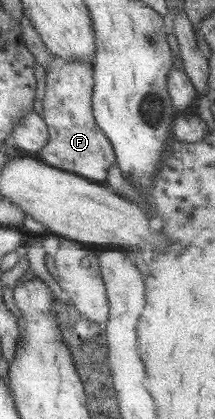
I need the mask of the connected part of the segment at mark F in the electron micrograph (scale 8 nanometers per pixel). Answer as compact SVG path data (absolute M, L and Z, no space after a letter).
M52 56L50 65L46 67L47 87L43 100L50 140L39 155L49 166L103 184L116 159L112 143L100 130L93 115L93 74L94 68L90 63L66 62Z

